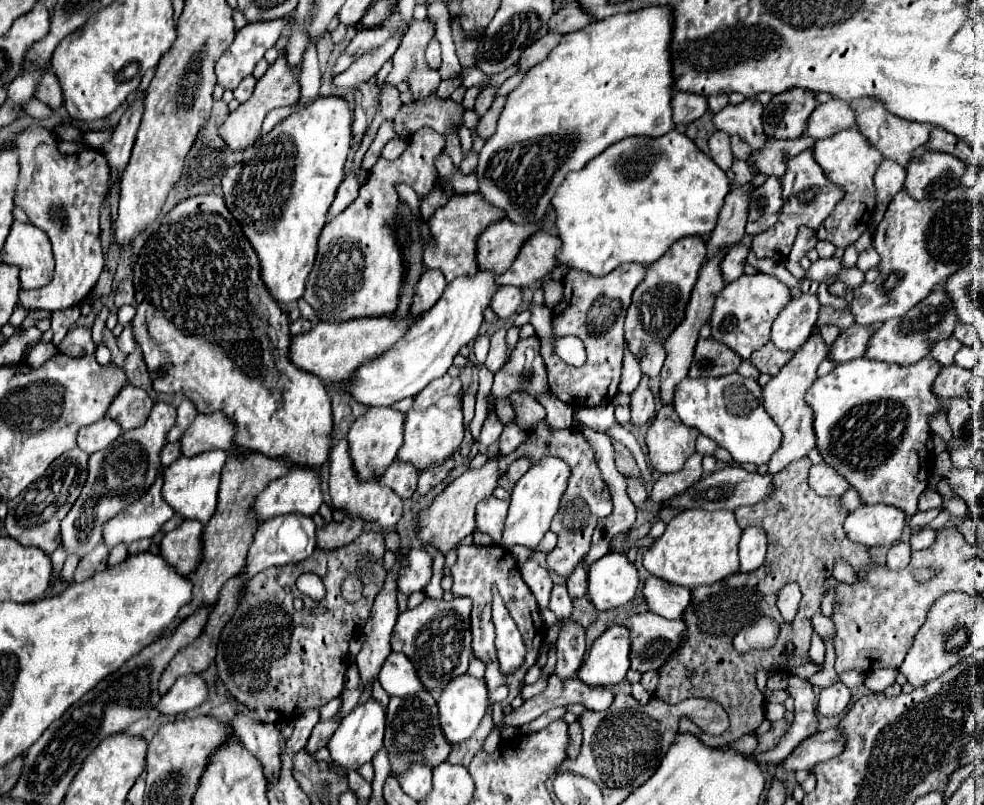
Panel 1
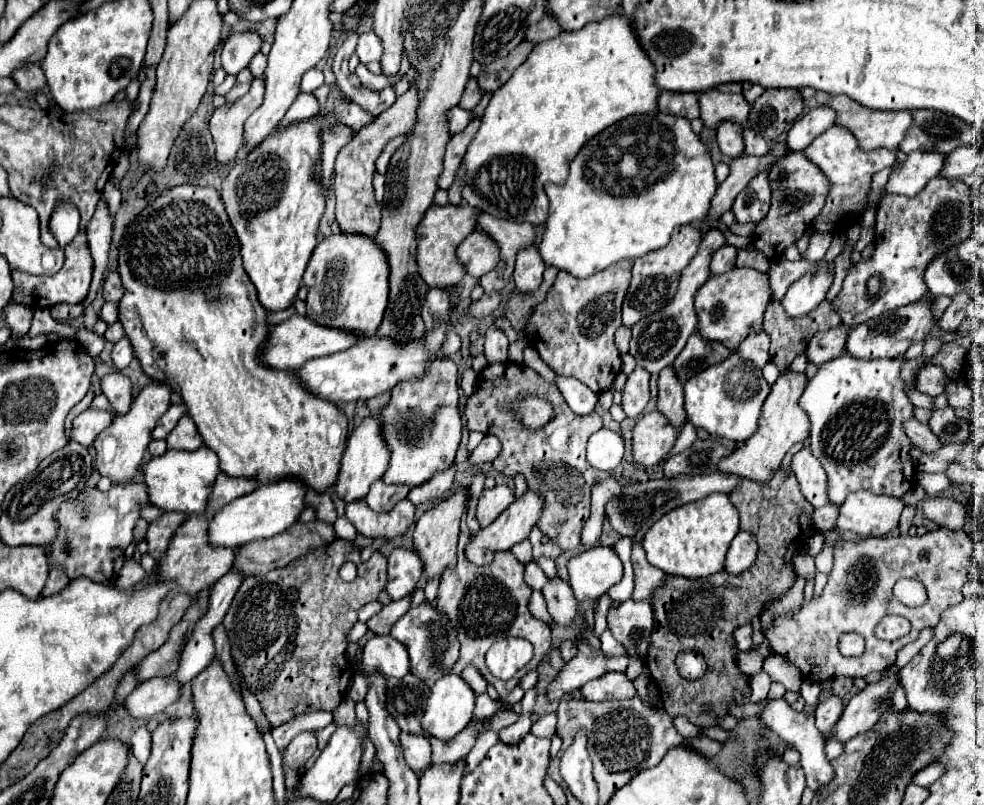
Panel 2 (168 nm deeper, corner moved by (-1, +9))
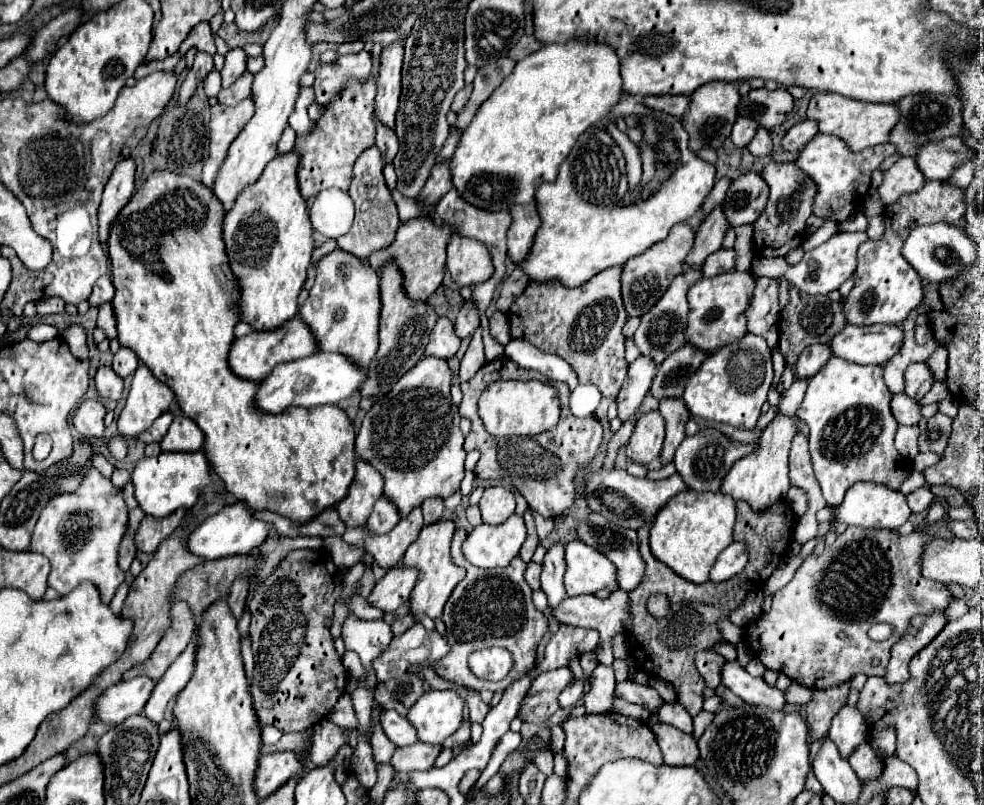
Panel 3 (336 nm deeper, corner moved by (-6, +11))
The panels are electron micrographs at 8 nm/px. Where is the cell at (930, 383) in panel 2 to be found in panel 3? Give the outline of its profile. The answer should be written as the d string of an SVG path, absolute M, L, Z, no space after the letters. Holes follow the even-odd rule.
M911 364L905 370L905 394L911 396L913 400L923 398L931 390L933 382L935 378L927 364Z

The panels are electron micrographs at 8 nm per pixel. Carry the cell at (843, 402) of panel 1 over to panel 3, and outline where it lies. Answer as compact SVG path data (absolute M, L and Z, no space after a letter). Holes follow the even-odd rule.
M833 356L831 362L809 380L809 388L805 392L803 404L797 410L797 416L811 430L809 446L811 446L813 468L821 484L823 496L827 500L827 506L837 508L843 502L845 492L855 482L879 482L893 490L899 490L899 486L911 474L911 464L893 446L893 438L897 434L899 424L891 414L889 402L891 402L891 392L883 382L881 366L857 366L855 362L845 362L843 358Z

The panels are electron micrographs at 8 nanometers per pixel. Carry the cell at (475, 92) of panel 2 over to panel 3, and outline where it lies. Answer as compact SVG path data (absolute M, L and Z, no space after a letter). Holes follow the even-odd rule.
M465 84L465 88L455 96L455 100L453 100L453 104L451 104L451 110L453 110L453 112L459 112L459 110L469 102L471 90L473 90L473 84Z

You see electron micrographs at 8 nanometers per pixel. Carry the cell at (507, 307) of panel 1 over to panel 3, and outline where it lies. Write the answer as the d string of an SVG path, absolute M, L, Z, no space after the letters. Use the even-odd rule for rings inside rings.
M465 300L461 312L457 314L457 320L455 320L455 332L459 338L467 338L477 328L479 328L479 308L473 300Z

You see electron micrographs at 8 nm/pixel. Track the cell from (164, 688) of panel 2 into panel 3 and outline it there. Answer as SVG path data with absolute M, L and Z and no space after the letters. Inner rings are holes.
M147 676L111 686L99 696L95 704L95 716L107 724L121 724L133 714L143 714L153 688L155 680L149 680Z

